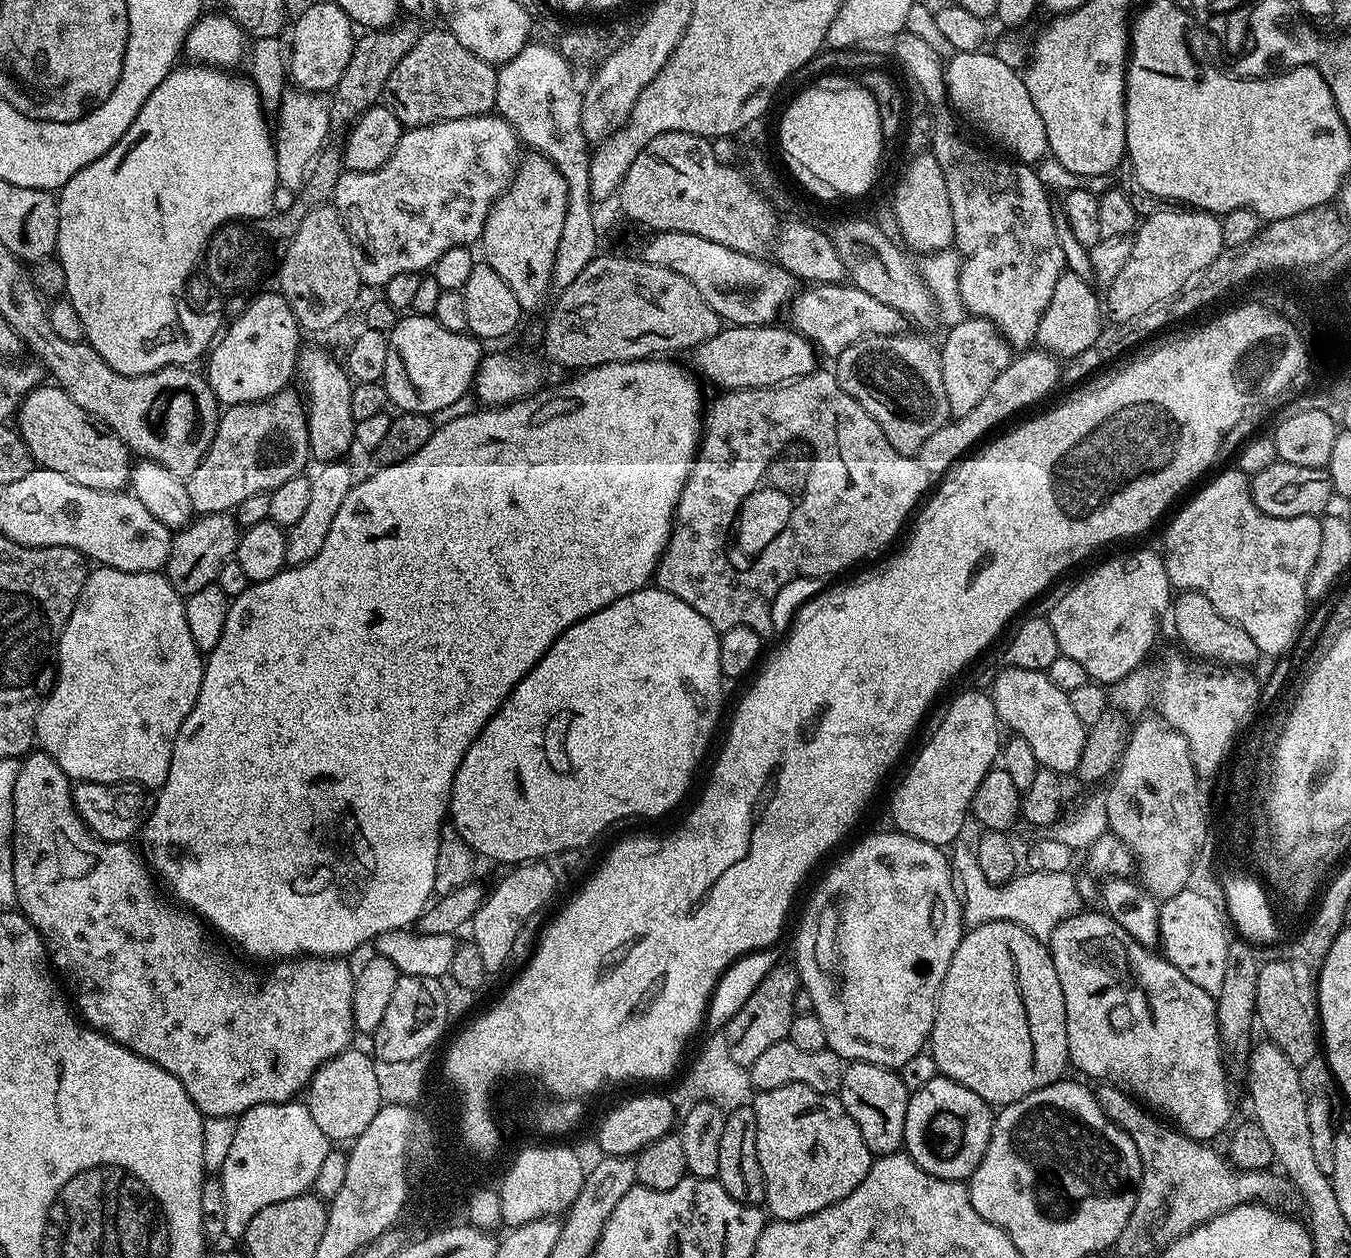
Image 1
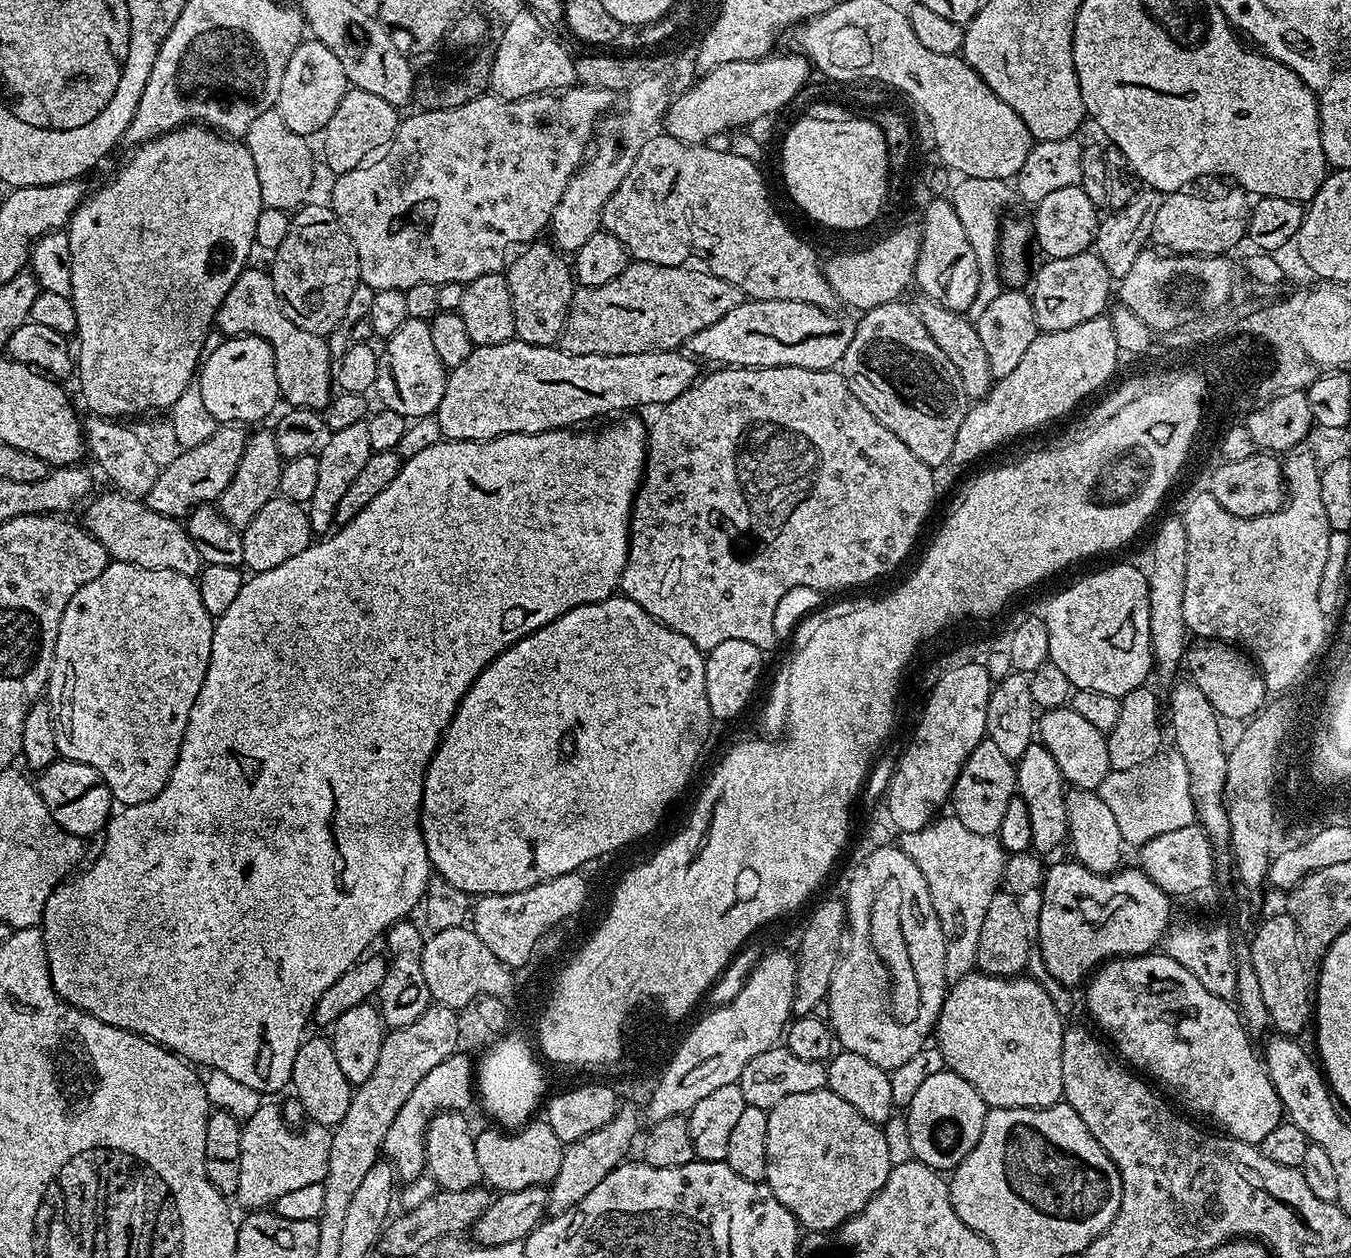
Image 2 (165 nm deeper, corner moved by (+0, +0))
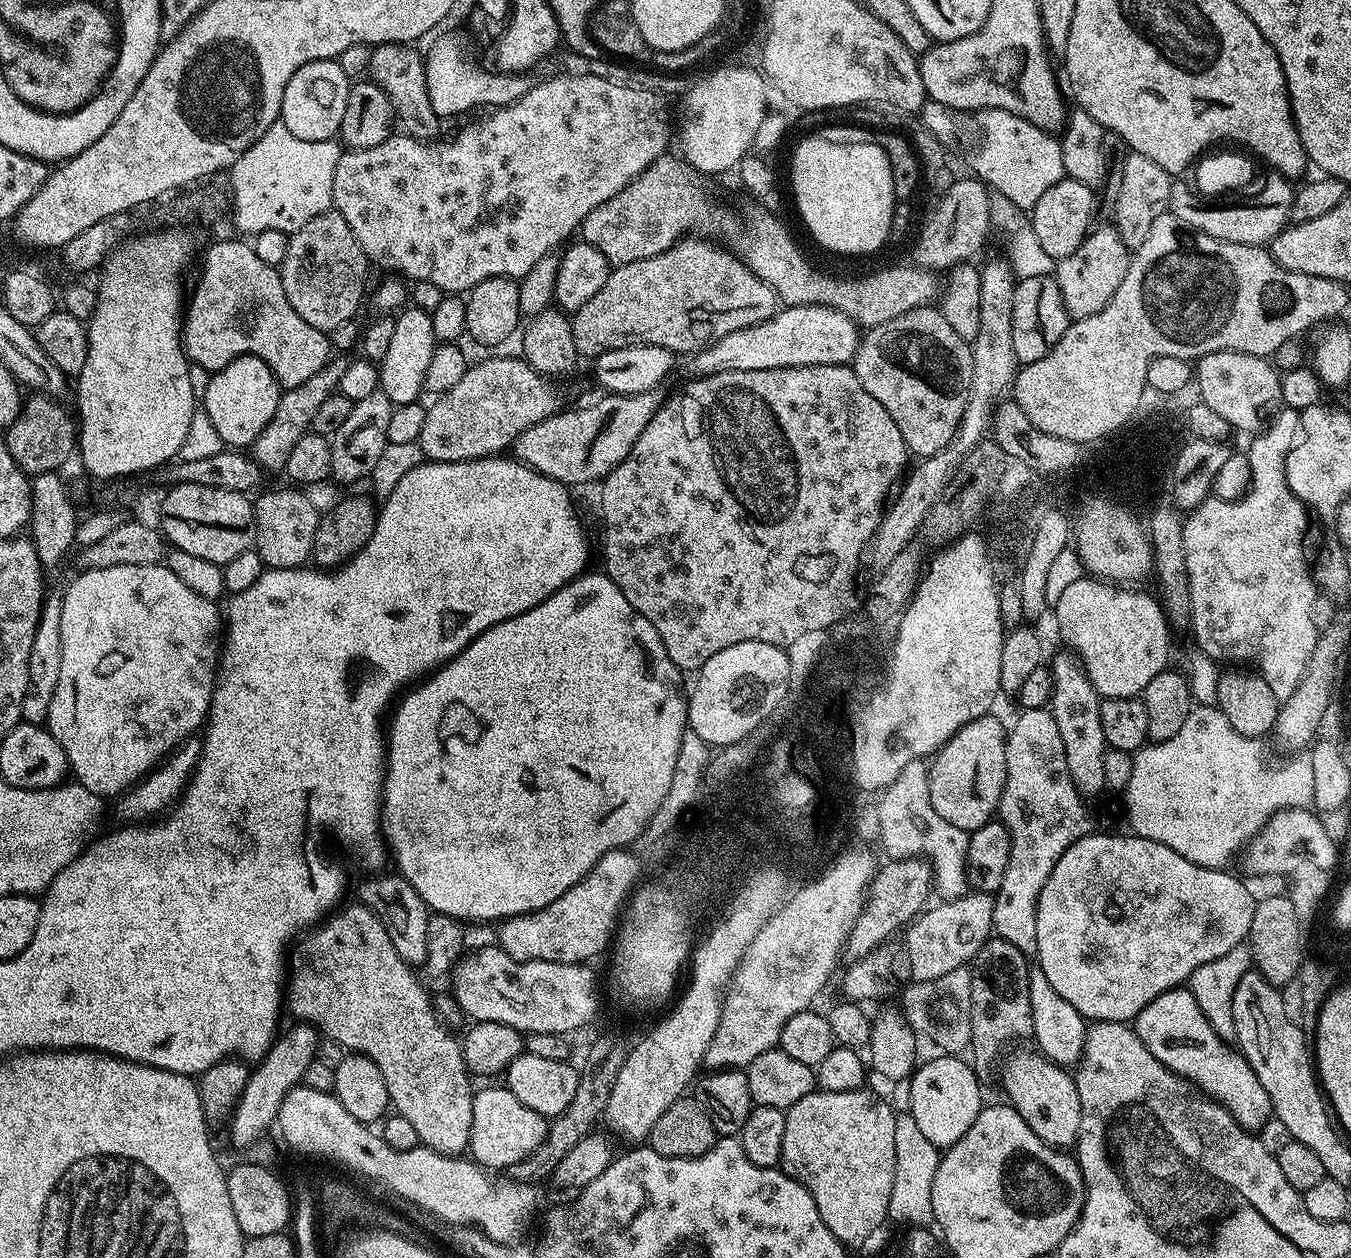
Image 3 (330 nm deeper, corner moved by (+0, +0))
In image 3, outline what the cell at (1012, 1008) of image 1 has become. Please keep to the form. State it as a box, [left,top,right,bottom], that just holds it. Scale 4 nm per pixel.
[1003,1051,1082,1149]

